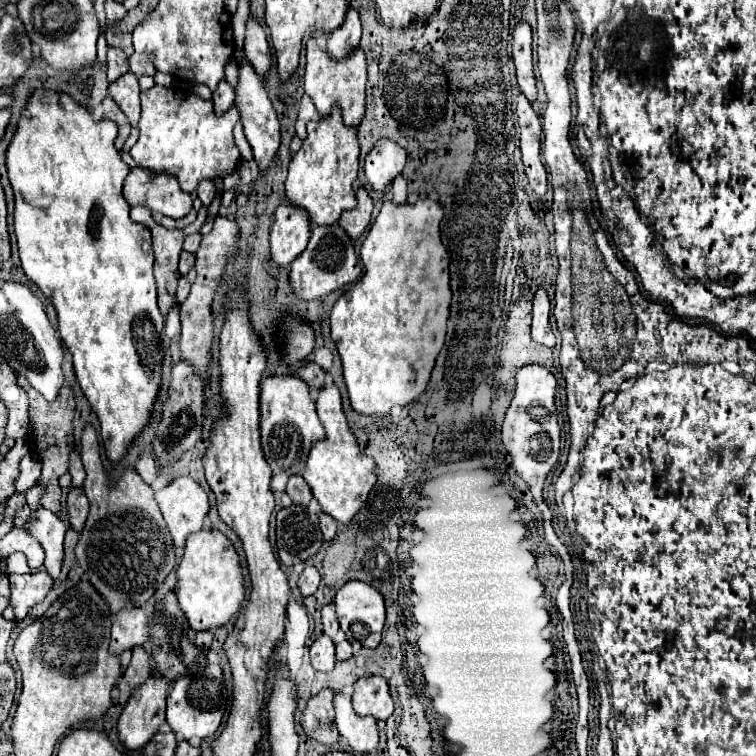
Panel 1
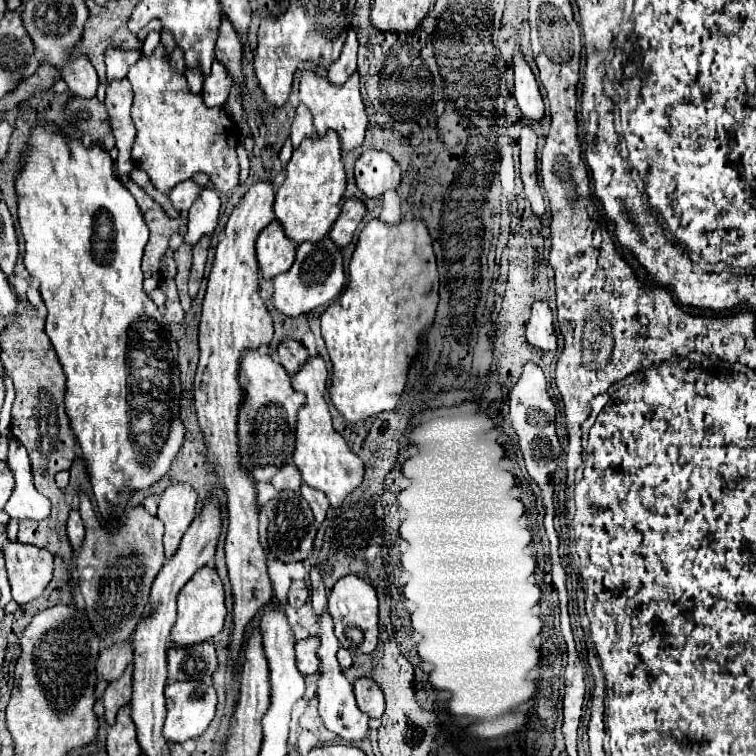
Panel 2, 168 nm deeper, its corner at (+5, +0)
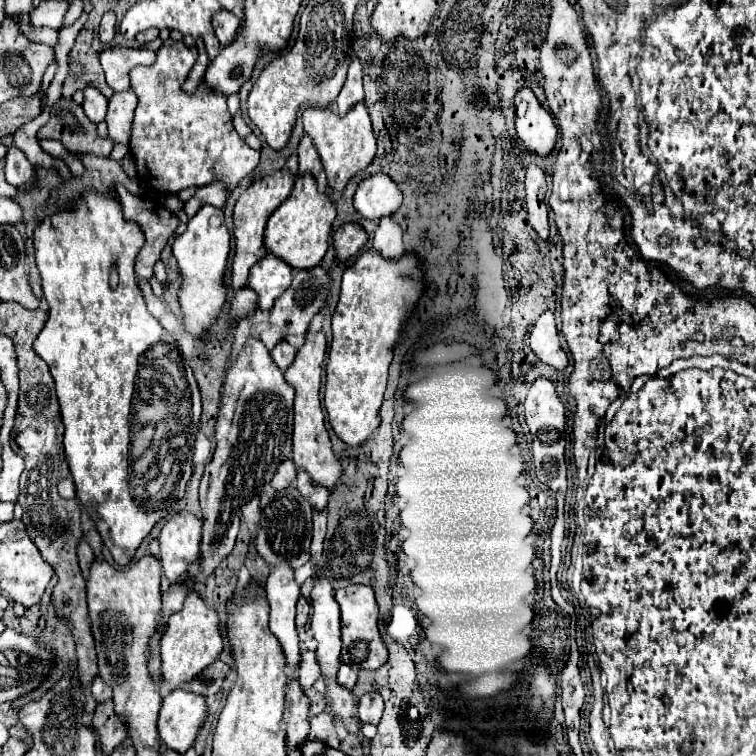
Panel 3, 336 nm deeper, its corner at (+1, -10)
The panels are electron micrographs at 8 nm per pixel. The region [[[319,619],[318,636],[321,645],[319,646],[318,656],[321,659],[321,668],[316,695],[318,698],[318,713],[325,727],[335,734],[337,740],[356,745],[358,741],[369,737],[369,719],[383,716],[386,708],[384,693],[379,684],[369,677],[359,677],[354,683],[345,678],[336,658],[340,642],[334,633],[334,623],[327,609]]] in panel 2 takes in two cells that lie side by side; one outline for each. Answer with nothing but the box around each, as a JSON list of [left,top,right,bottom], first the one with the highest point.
[[316,609,370,745],[354,677,386,718]]

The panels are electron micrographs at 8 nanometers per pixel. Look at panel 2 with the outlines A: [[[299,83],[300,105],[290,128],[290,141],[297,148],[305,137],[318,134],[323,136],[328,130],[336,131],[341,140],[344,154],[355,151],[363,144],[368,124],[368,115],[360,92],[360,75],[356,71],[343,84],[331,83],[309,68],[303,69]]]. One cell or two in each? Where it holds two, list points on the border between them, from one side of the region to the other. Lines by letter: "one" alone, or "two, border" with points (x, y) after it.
A: two, border (300, 103), (310, 112), (315, 132)

